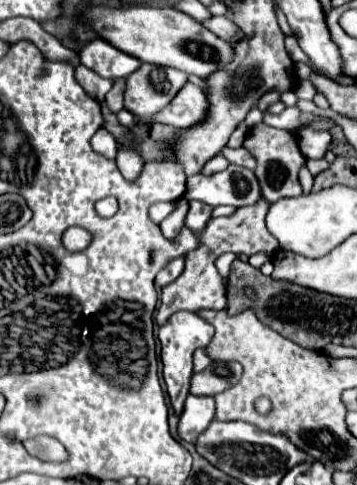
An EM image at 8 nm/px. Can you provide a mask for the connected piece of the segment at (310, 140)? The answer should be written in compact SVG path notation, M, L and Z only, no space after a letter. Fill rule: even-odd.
M304 129L298 133L298 145L306 159L322 159L330 147L330 133Z

